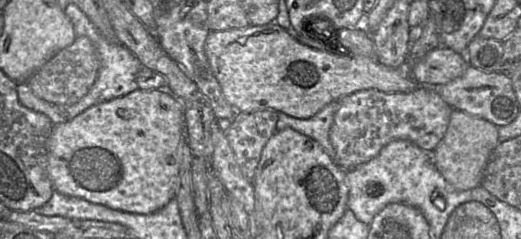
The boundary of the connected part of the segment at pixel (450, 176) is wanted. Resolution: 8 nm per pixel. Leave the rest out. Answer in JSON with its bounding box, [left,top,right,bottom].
[431,110,499,191]

